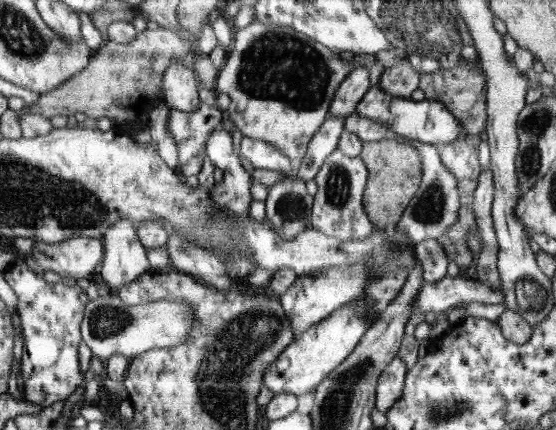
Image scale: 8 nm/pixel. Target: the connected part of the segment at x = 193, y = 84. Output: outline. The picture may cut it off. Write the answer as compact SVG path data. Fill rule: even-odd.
M181 61L175 62L166 72L163 90L166 92L166 106L169 109L177 109L183 113L195 113L195 109L199 109L201 105L199 99L201 88L195 73Z

